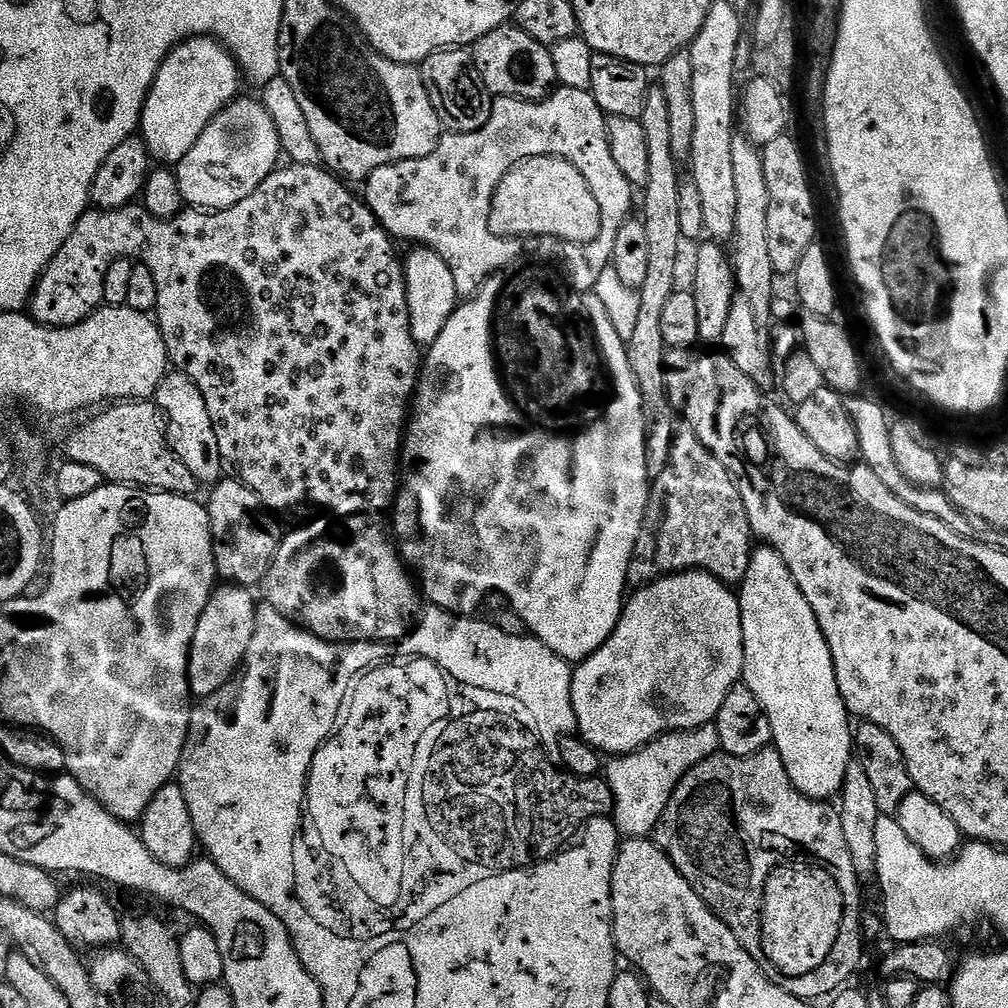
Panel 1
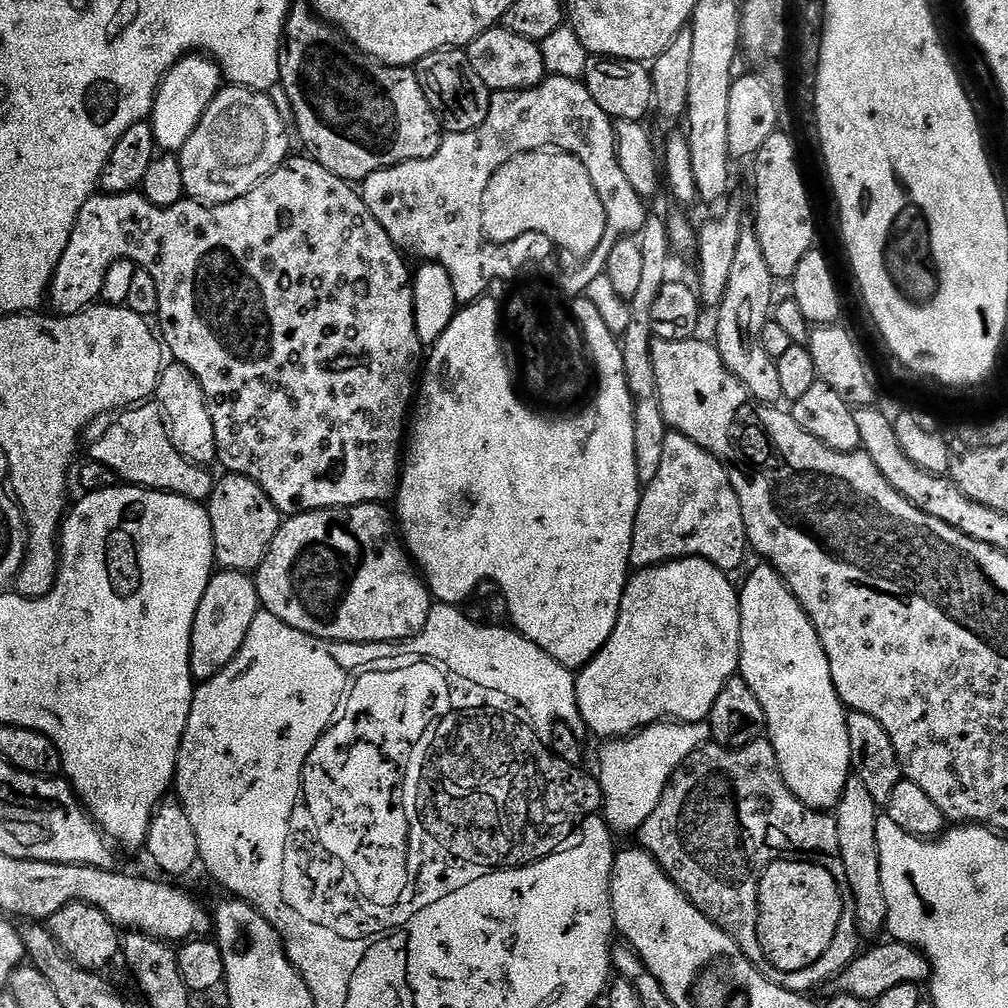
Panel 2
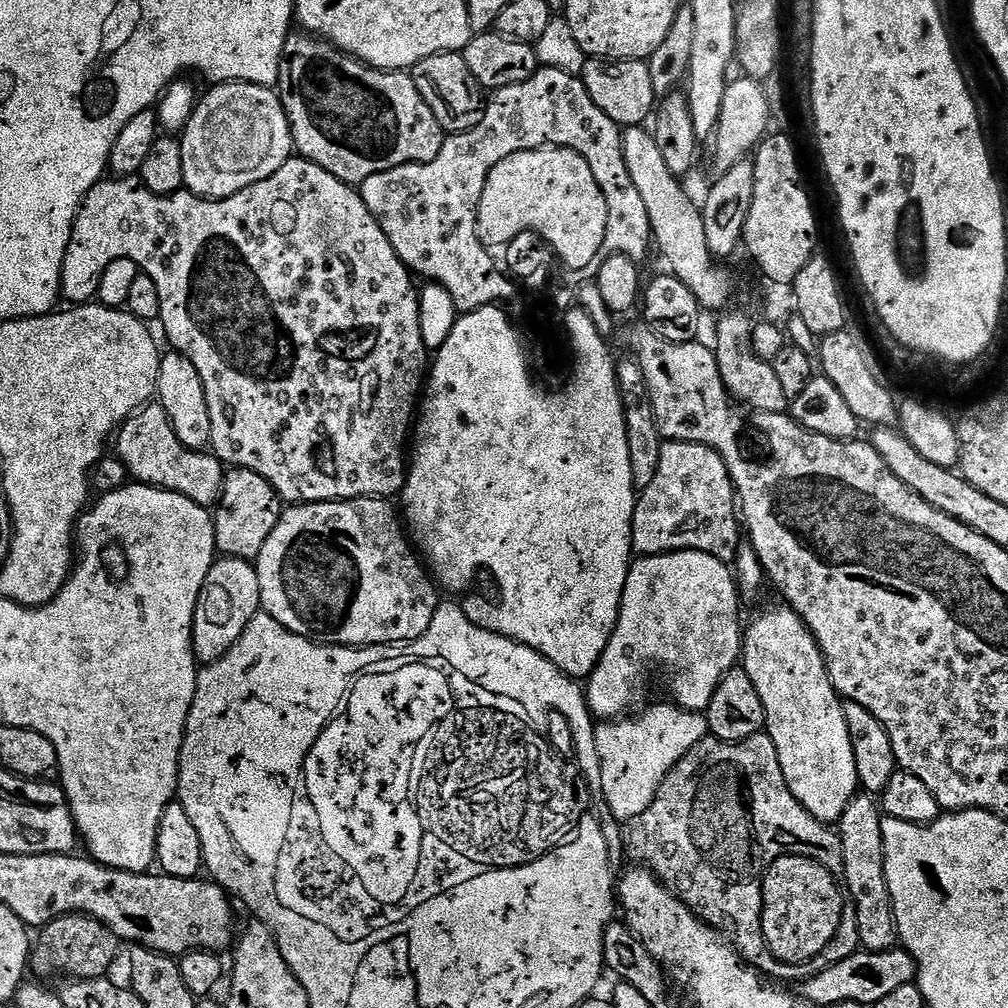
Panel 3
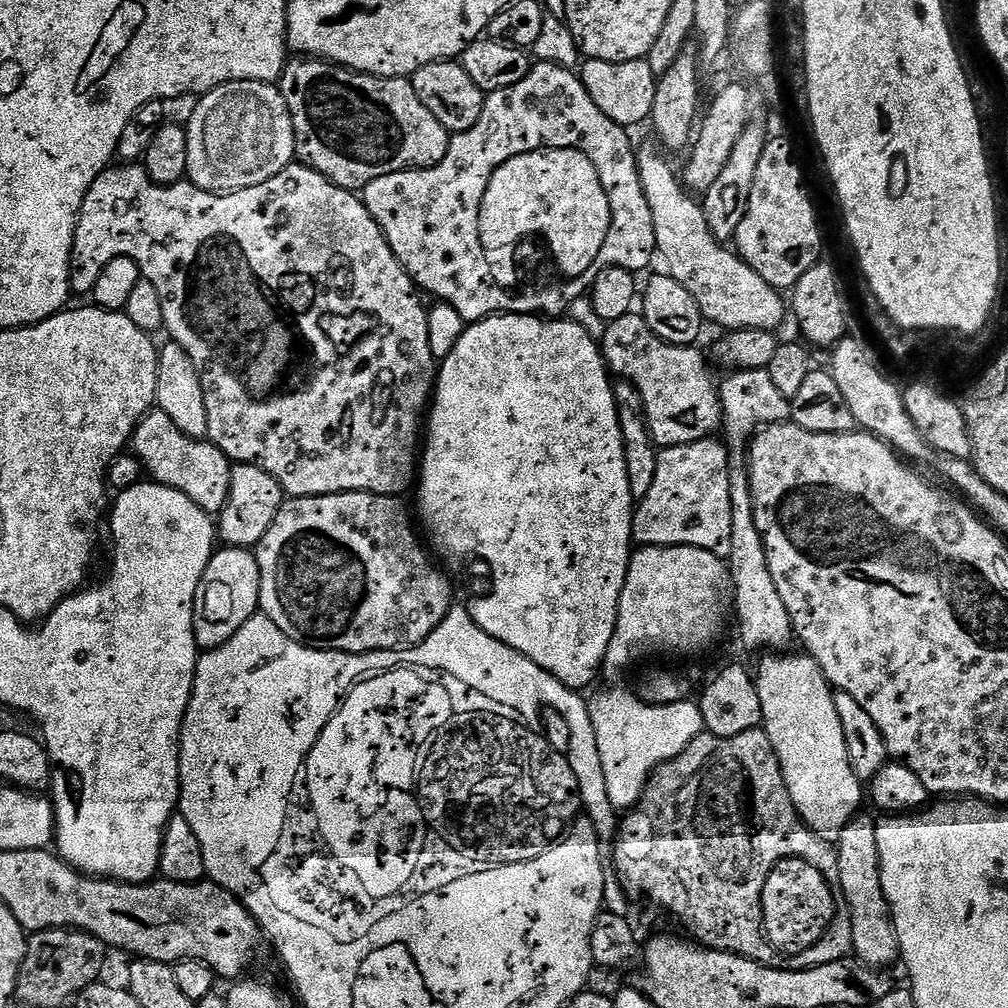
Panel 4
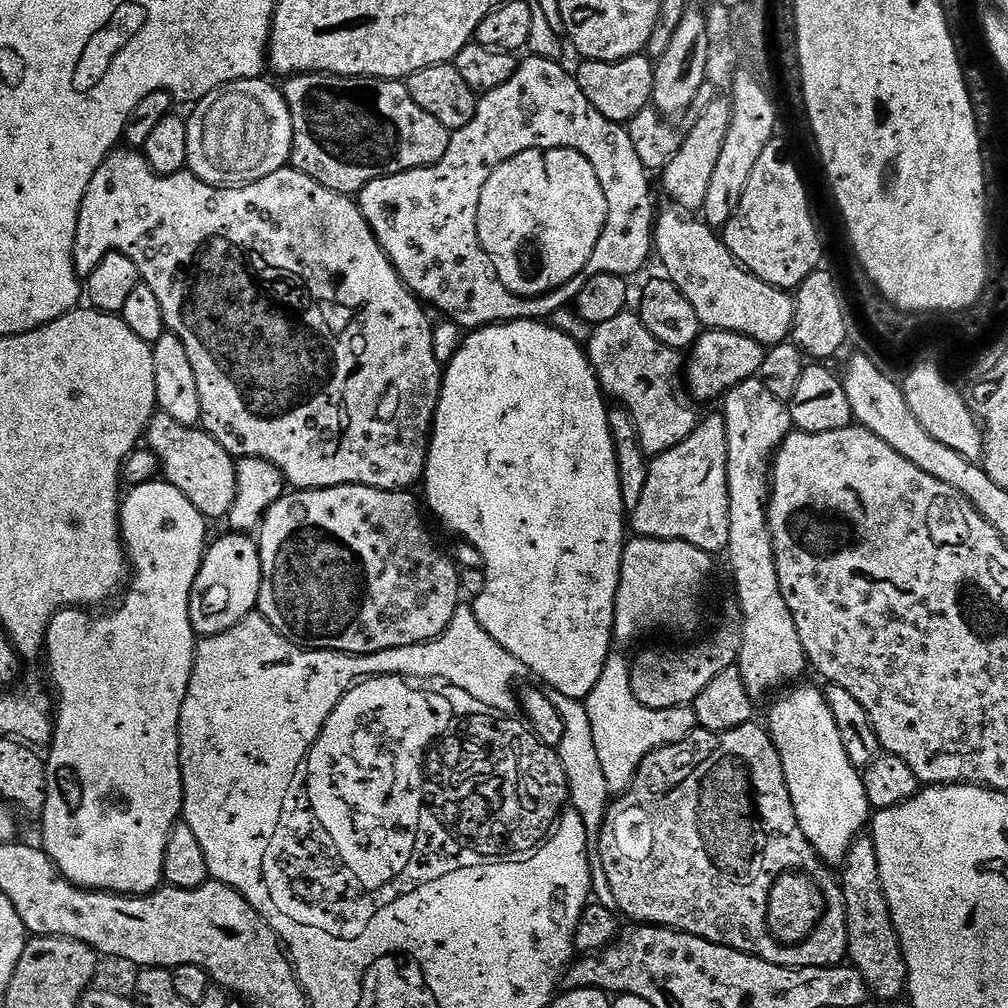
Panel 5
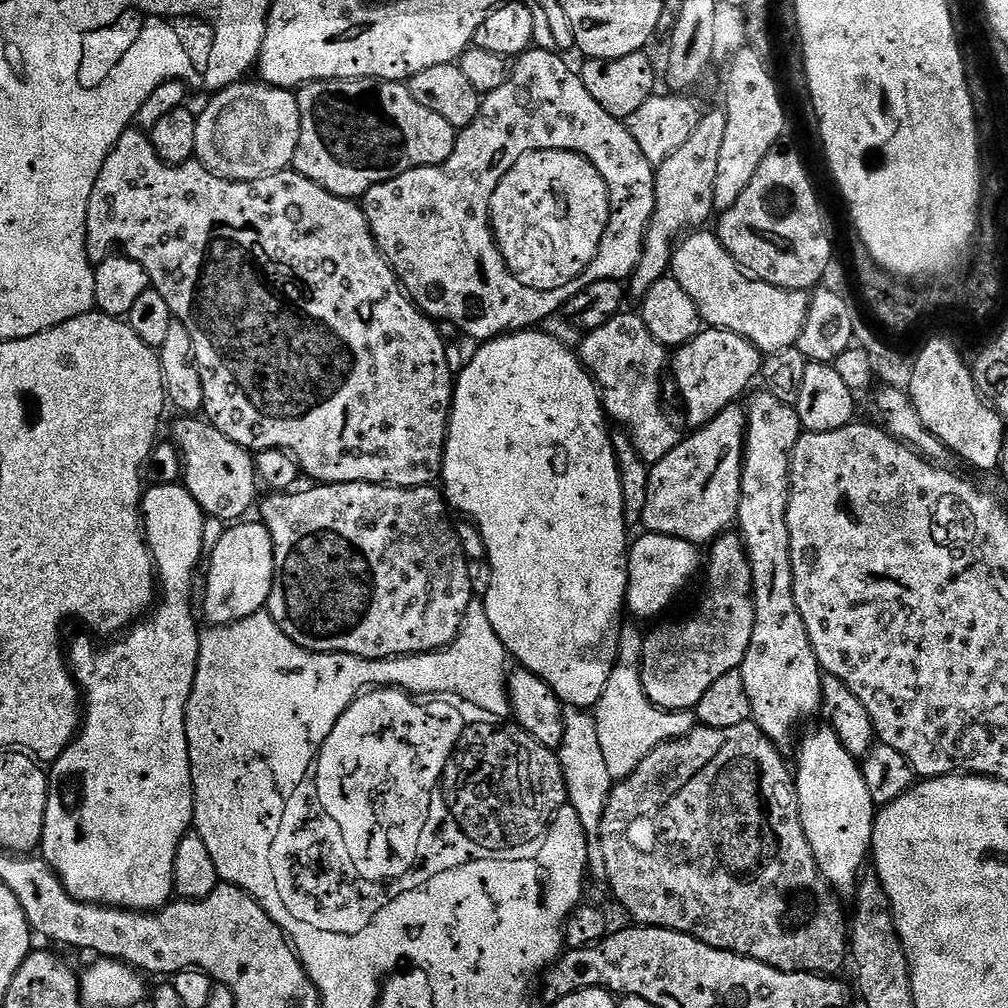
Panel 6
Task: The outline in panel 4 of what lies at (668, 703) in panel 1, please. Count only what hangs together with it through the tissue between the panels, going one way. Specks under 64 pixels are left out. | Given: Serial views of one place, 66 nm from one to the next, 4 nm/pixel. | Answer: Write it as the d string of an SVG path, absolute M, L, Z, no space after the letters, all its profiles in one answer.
M670 546L669 548L637 547L628 564L626 582L618 602L614 638L606 650L603 671L616 672L628 668L635 660L651 652L673 652L676 656L696 656L704 652L724 632L724 623L734 608L732 574L721 557L701 548Z

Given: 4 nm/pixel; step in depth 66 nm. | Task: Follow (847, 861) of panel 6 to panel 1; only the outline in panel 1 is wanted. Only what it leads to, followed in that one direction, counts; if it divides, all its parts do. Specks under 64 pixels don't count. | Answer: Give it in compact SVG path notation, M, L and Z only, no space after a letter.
M767 546L753 547L750 566L746 570L746 578L738 586L738 595L740 598L740 609L742 610L742 642L744 643L744 674L742 682L758 698L758 702L770 722L772 744L786 766L786 774L790 774L790 782L794 782L794 786L801 794L809 796L811 800L831 801L844 784L846 766L854 759L854 728L851 723L848 725L850 713L844 704L842 694L838 690L830 646L826 646L826 638L818 626L818 618L814 618L814 610L810 610L810 602L806 602L806 598L802 598L802 590L798 590L798 582L794 582L786 562L782 562L782 554L778 554L778 550Z

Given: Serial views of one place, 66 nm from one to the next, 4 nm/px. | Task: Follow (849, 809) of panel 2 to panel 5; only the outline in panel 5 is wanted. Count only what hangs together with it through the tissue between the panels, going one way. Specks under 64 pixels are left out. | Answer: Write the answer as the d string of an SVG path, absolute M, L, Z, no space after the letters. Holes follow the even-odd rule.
M861 834L850 846L838 879L844 889L846 926L848 927L848 960L868 983L868 991L880 1000L896 1000L908 987L908 967L896 927L886 902L878 870L878 850L871 835ZM844 871L844 873L842 872Z

